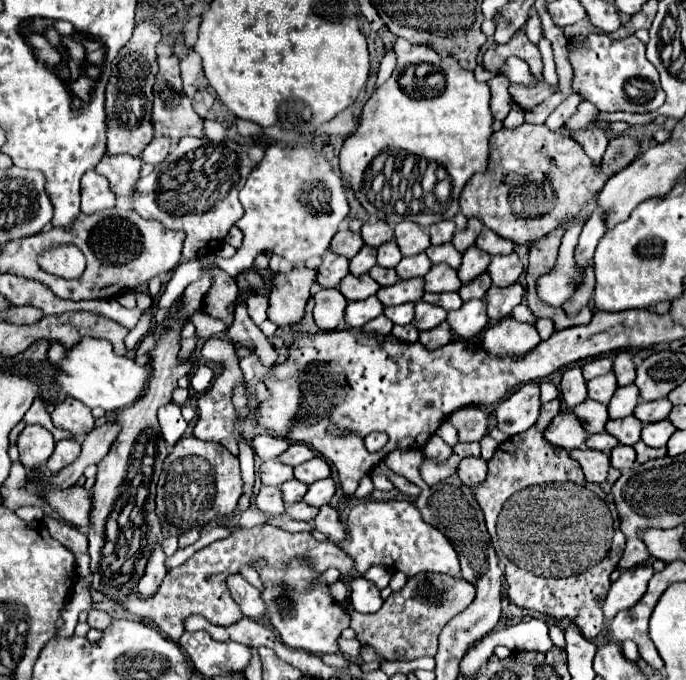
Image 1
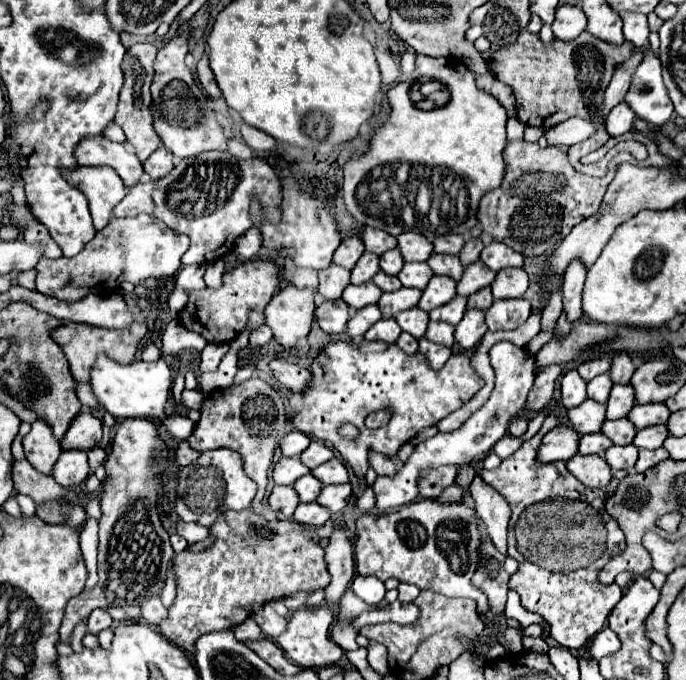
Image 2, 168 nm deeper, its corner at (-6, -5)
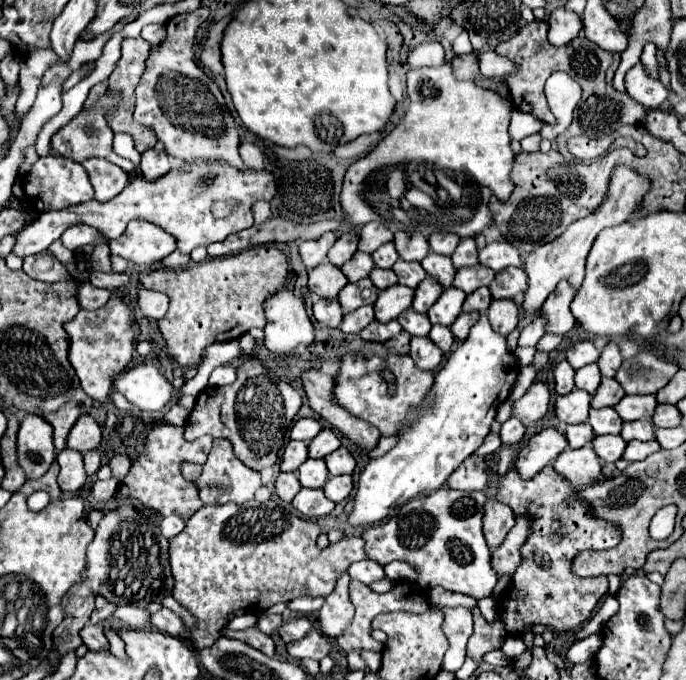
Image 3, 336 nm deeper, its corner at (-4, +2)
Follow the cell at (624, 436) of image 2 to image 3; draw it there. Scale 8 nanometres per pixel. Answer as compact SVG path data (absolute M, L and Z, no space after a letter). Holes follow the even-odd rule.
M601 408L589 412L589 424L593 426L595 434L619 434L623 420L613 408Z

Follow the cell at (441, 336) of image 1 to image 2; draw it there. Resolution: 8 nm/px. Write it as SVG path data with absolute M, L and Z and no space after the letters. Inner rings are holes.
M425 337L419 339L419 351L429 359L429 365L433 369L441 369L445 365L445 361L451 357L451 347L447 347L447 345L435 345L435 343L431 343Z

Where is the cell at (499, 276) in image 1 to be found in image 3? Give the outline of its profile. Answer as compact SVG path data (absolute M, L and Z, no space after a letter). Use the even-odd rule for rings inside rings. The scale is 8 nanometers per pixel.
M505 268L489 284L489 292L495 300L501 300L501 298L513 300L517 294L525 290L527 290L527 274L521 268Z

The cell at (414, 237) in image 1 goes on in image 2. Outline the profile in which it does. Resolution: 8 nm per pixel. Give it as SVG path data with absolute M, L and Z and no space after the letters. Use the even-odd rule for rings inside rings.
M407 231L407 233L401 233L397 241L399 241L399 249L405 261L427 261L429 255L433 253L433 245L421 233Z

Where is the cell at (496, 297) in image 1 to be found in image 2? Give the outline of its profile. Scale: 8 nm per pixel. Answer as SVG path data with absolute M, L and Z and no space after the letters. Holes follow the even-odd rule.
M503 299L503 301L493 301L493 305L485 311L487 315L487 327L489 331L507 331L507 329L517 329L527 321L531 313L531 303L527 299Z

